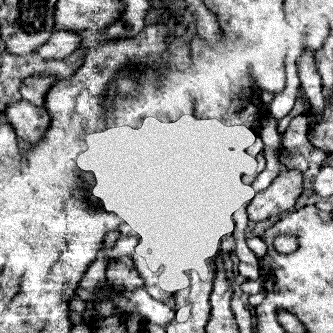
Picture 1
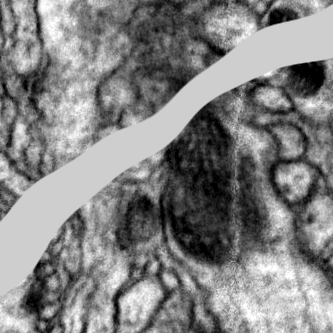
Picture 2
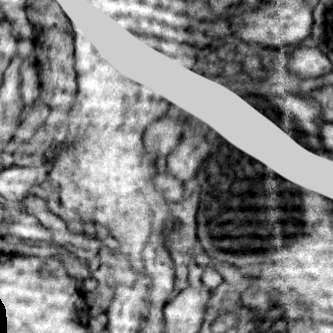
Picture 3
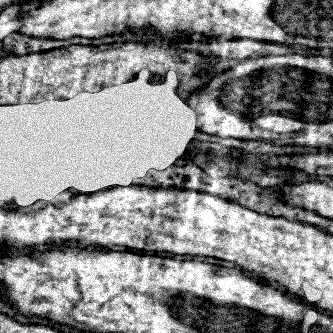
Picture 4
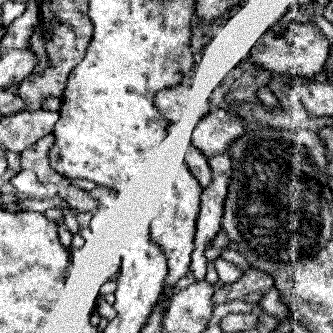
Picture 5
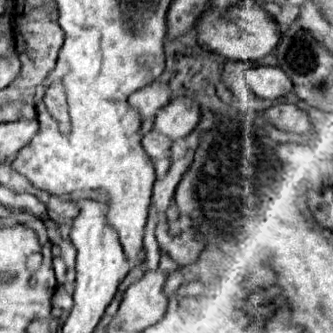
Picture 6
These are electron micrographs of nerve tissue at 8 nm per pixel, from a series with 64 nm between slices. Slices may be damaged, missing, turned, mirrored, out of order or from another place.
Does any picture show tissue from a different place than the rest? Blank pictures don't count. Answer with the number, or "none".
4

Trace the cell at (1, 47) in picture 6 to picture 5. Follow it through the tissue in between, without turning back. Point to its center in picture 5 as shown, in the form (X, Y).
(37, 43)

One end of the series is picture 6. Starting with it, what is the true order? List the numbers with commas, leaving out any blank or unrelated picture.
6, 5, 3, 2, 1

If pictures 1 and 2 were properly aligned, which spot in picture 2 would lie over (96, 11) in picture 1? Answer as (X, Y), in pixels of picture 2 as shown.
(225, 30)

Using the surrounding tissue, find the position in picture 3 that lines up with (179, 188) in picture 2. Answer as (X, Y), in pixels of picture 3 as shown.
(212, 203)

